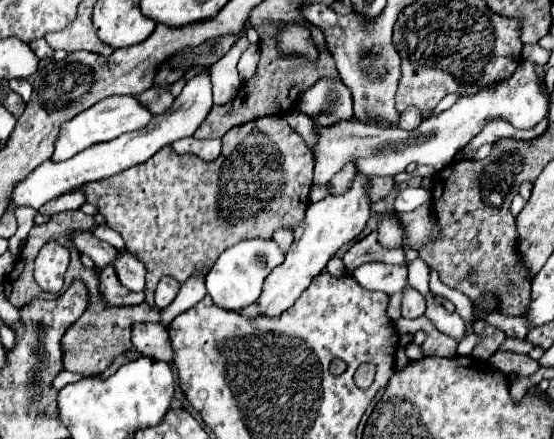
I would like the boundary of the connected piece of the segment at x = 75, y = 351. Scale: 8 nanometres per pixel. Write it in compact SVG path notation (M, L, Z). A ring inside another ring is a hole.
M72 245L72 271L74 275L78 275L88 291L90 291L90 305L86 309L86 313L68 327L66 335L64 335L64 369L72 371L72 373L80 373L84 377L94 377L98 373L102 373L120 353L130 351L132 349L132 341L130 341L130 331L132 325L138 321L150 321L150 323L160 323L160 311L154 311L148 303L142 305L134 305L134 307L108 307L108 303L104 301L104 297L98 291L98 271L96 269L86 269L80 263L80 253L78 249ZM114 315L116 315L116 335L114 335Z

